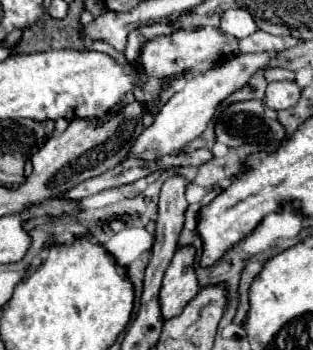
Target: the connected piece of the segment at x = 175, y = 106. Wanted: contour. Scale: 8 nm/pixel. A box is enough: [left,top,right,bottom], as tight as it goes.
[131,53,277,159]

